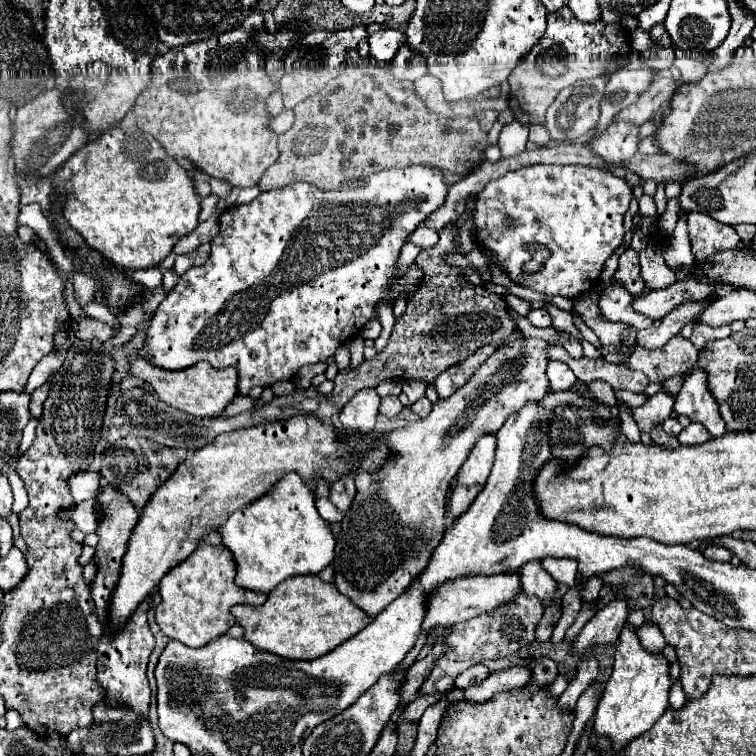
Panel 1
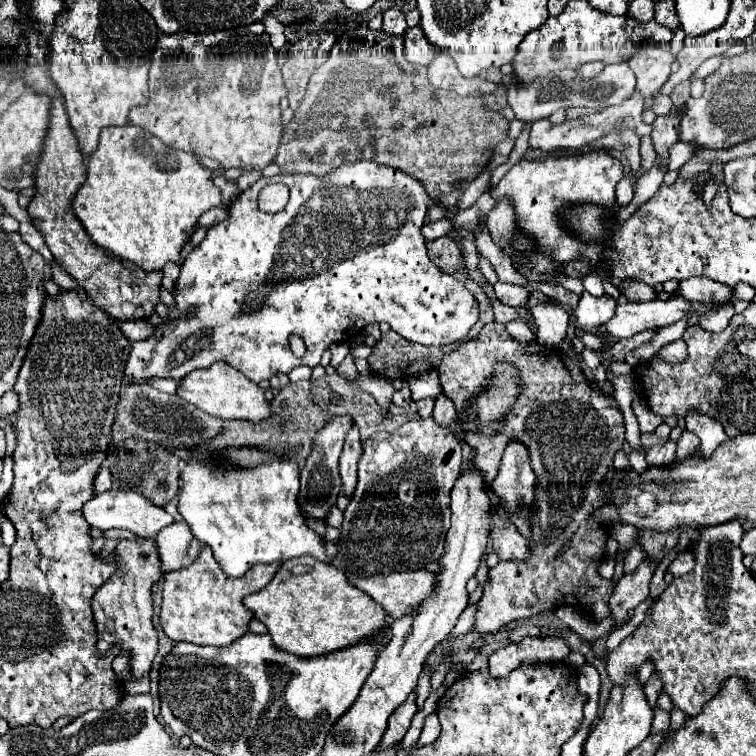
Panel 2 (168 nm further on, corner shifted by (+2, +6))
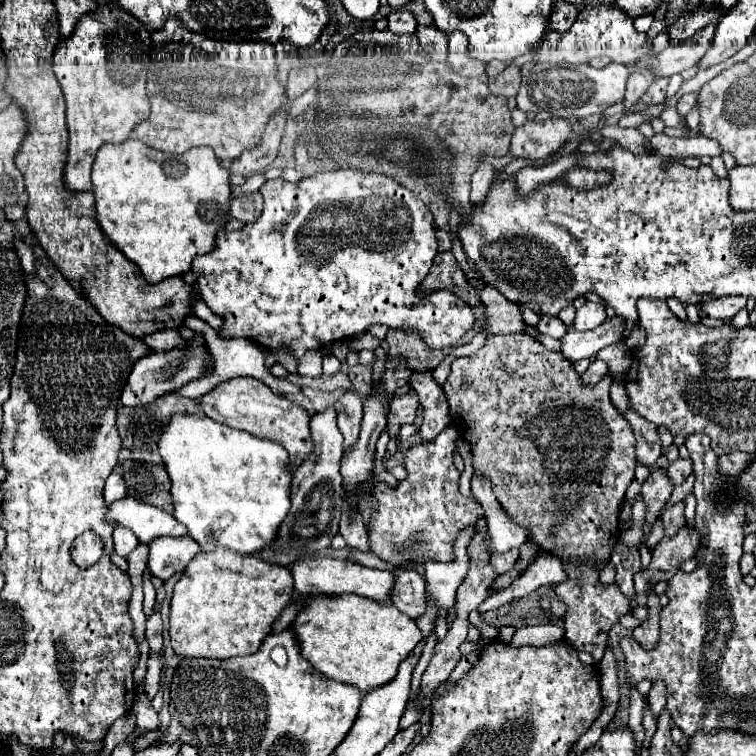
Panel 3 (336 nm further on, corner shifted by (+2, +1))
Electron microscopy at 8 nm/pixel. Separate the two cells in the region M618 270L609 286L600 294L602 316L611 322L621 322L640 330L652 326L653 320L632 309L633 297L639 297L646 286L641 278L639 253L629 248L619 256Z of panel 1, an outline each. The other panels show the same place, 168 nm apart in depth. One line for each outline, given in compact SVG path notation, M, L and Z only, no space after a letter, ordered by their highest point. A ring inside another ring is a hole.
M629 248L619 257L618 270L616 270L613 280L620 282L633 297L639 297L646 289L640 274L639 253Z
M612 281L600 294L599 307L602 316L611 322L621 322L640 330L652 326L653 320L632 309L633 296L620 282Z

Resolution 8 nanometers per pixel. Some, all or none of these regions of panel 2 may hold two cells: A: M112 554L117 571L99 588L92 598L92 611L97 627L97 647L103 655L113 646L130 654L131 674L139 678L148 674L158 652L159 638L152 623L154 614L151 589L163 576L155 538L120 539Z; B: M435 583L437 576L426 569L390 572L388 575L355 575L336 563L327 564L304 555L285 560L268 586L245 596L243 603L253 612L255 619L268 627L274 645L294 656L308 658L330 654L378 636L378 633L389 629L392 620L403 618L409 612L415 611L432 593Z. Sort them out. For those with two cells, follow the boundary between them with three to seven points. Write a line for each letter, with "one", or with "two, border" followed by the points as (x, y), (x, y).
A: one
B: two, border (345, 571), (345, 577), (376, 601), (391, 620)

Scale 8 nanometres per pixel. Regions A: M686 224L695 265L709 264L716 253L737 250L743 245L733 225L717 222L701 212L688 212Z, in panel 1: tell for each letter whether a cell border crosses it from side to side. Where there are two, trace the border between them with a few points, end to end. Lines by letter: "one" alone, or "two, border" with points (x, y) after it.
A: one

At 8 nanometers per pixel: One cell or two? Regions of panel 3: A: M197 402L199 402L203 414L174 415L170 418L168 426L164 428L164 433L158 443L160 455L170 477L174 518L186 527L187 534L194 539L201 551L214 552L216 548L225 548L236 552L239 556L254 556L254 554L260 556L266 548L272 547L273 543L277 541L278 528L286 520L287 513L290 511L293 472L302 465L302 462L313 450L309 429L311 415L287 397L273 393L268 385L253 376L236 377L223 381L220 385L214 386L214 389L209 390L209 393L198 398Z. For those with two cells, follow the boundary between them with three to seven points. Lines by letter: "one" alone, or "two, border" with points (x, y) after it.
A: two, border (203, 414), (253, 436), (278, 442), (288, 454), (289, 467), (293, 471)

